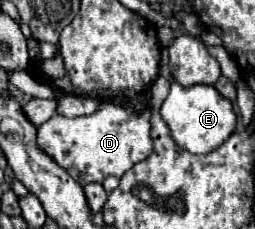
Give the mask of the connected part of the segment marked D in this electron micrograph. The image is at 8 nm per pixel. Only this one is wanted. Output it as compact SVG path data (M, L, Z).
M104 102L90 116L52 116L38 128L38 146L46 150L68 174L80 184L102 182L106 176L122 176L136 162L146 160L152 154L152 108L144 108L140 114L128 112L122 106Z

